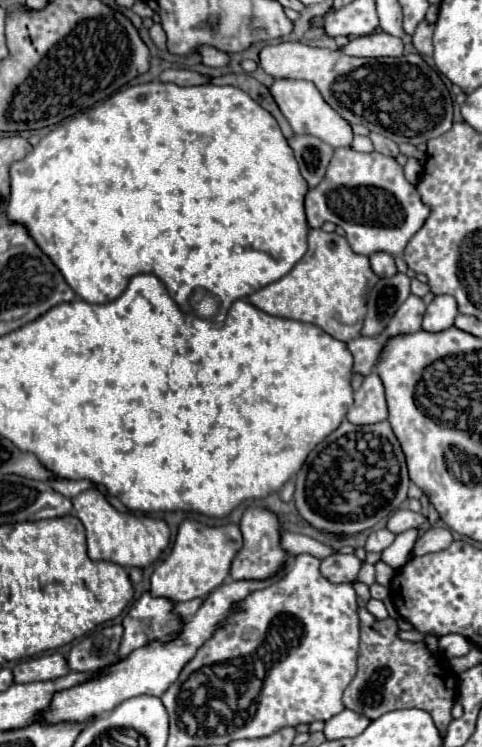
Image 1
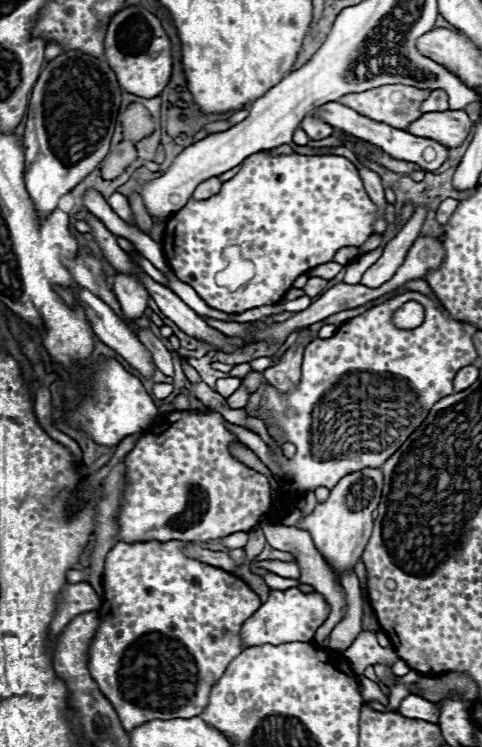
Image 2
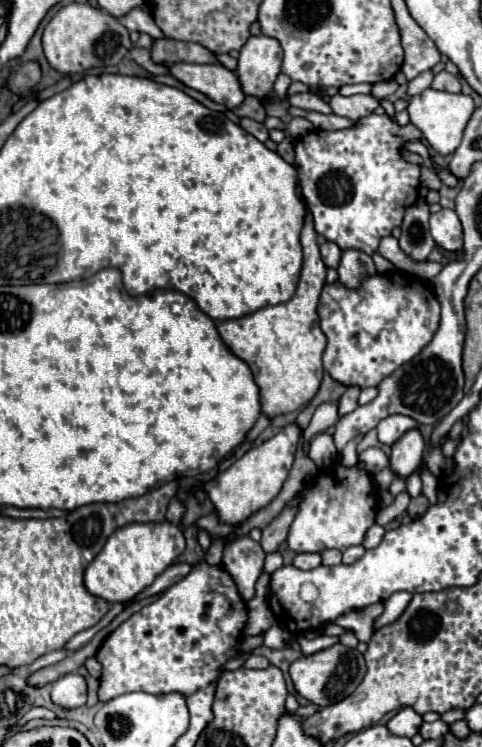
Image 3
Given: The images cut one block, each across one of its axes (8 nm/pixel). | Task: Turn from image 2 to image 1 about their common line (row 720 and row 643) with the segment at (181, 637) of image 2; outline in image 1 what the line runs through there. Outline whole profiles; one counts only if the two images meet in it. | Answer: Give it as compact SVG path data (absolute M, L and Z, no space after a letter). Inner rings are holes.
M148 592L134 602L130 612L124 616L124 634L118 658L128 656L132 650L152 642L152 640L170 640L180 628L182 620L172 612L174 604L166 598L154 598Z

